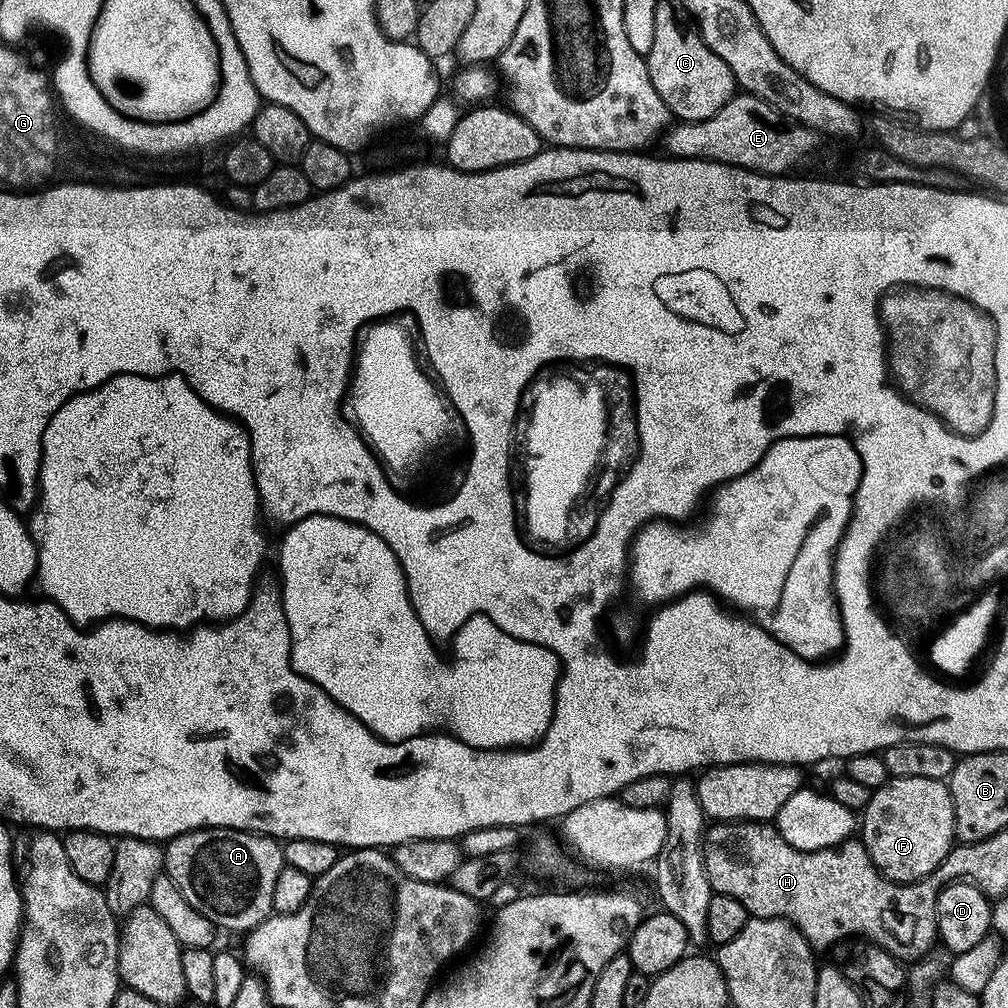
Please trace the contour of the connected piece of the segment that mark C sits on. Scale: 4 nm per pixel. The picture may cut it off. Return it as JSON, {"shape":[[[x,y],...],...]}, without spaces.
{"shape":[[[664,2],[657,3],[654,14],[654,42],[650,46],[650,54],[647,56],[648,73],[654,90],[658,90],[658,98],[666,102],[669,113],[677,121],[691,122],[693,120],[705,120],[726,102],[737,95],[738,85],[730,66],[714,54],[704,44],[695,27],[683,24],[676,17],[677,9]]]}

